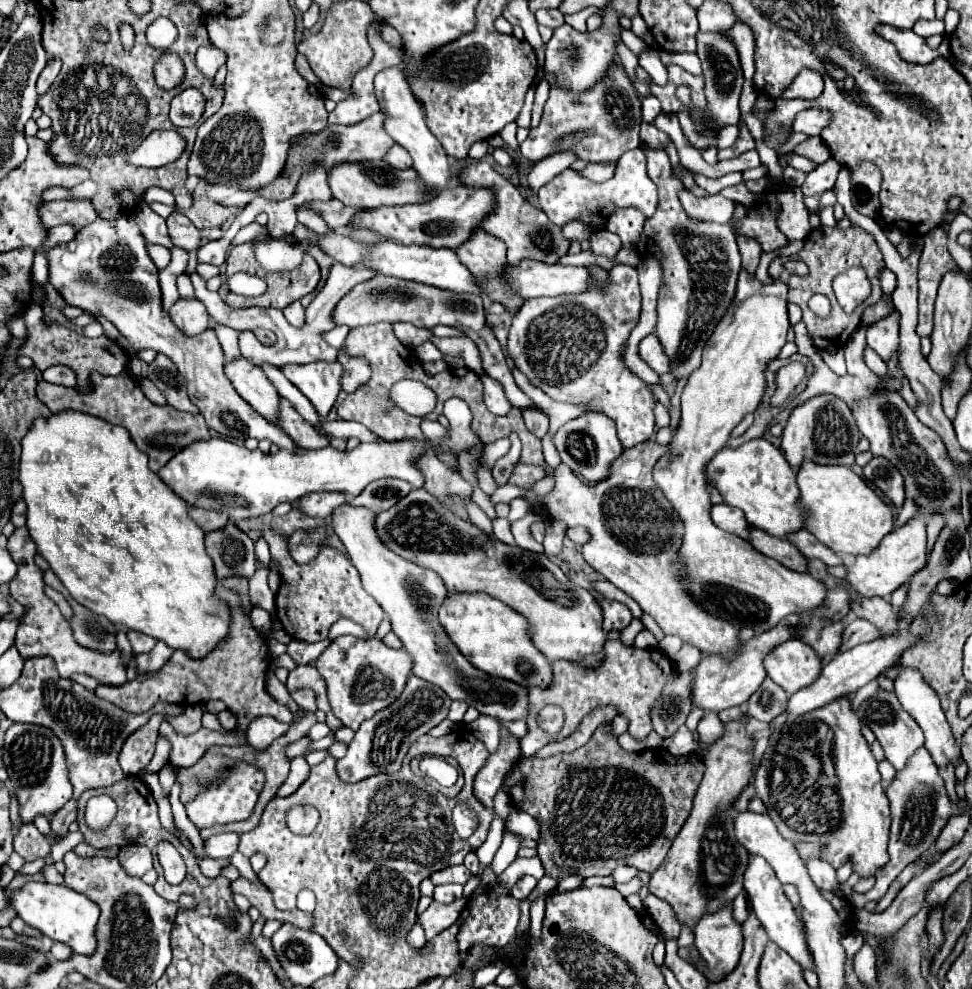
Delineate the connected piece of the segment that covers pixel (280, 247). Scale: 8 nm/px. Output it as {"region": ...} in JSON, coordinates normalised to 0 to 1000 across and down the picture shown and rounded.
{"region":[[[275,236],[262,242],[262,256],[264,256],[264,264],[269,266],[269,270],[277,274],[299,274],[308,270],[312,258],[316,256],[314,246],[297,248],[289,242],[275,244],[273,240]]]}

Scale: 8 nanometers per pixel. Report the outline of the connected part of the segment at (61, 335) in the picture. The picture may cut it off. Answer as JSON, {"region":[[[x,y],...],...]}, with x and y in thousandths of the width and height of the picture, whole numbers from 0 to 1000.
{"region":[[[34,306],[30,310],[30,314],[26,319],[26,327],[28,327],[30,339],[28,339],[26,349],[20,353],[20,359],[32,361],[40,375],[50,373],[52,369],[67,369],[67,371],[75,373],[79,379],[79,389],[77,389],[79,395],[94,395],[96,393],[96,387],[92,385],[92,375],[98,373],[108,381],[110,379],[122,379],[129,375],[129,371],[133,367],[133,357],[120,345],[116,345],[108,339],[102,343],[92,343],[92,341],[79,339],[75,333],[63,331],[59,327],[48,329],[46,316],[38,306]]]}

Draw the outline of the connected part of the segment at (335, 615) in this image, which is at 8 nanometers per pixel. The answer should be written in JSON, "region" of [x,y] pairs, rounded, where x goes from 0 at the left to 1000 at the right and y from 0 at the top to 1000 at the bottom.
{"region":[[[269,535],[269,543],[277,549],[279,557],[279,567],[285,571],[287,583],[289,583],[289,594],[285,598],[285,614],[283,622],[289,628],[291,636],[308,648],[314,650],[326,650],[332,648],[338,642],[341,632],[357,624],[369,632],[376,634],[380,642],[388,640],[388,634],[394,626],[394,616],[388,612],[388,608],[378,602],[371,594],[369,577],[363,573],[363,569],[345,553],[330,553],[328,561],[314,569],[306,571],[295,555],[295,543],[291,543],[285,535]]]}

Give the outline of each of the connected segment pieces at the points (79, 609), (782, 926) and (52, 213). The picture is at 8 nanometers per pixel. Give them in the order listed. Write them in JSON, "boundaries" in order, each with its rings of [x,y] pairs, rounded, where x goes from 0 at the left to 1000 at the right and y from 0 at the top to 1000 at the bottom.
{"boundaries":[[[[52,575],[46,577],[46,589],[59,592],[59,598],[65,600],[67,606],[71,608],[71,612],[75,616],[75,624],[71,626],[71,632],[73,632],[77,648],[83,654],[96,656],[102,660],[114,660],[120,656],[120,638],[122,636],[110,624],[100,622],[100,620],[87,616],[85,612],[81,612],[79,608],[75,608],[75,604],[67,598],[63,587],[59,587],[59,583]]],[[[773,865],[773,869],[771,869],[771,877],[766,881],[766,901],[769,901],[769,907],[771,907],[773,919],[779,923],[779,927],[785,933],[785,937],[789,939],[793,951],[797,956],[801,956],[806,962],[810,962],[826,980],[838,982],[836,980],[836,968],[834,968],[834,964],[830,960],[830,953],[828,953],[826,933],[822,931],[814,911],[808,907],[806,895],[797,887],[795,877],[781,865]]],[[[77,201],[77,203],[55,203],[44,205],[40,211],[40,219],[46,232],[55,232],[59,228],[75,228],[77,234],[83,234],[87,228],[100,221],[96,207],[92,201]]]]}

